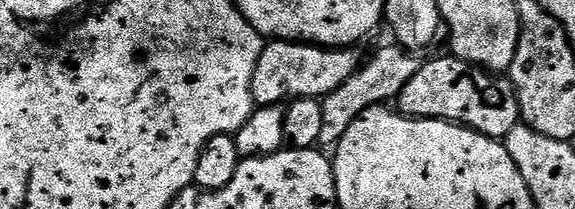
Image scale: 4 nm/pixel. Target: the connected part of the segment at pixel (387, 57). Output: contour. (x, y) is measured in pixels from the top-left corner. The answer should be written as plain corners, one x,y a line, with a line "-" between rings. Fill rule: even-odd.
396,43
389,44
380,48
368,64
365,62
357,72
353,73
347,83
321,100
323,130
320,131
319,146
335,146
356,118
374,105
385,104
389,102
388,99
395,100
400,91
411,81
412,76
416,75
422,62
421,58

